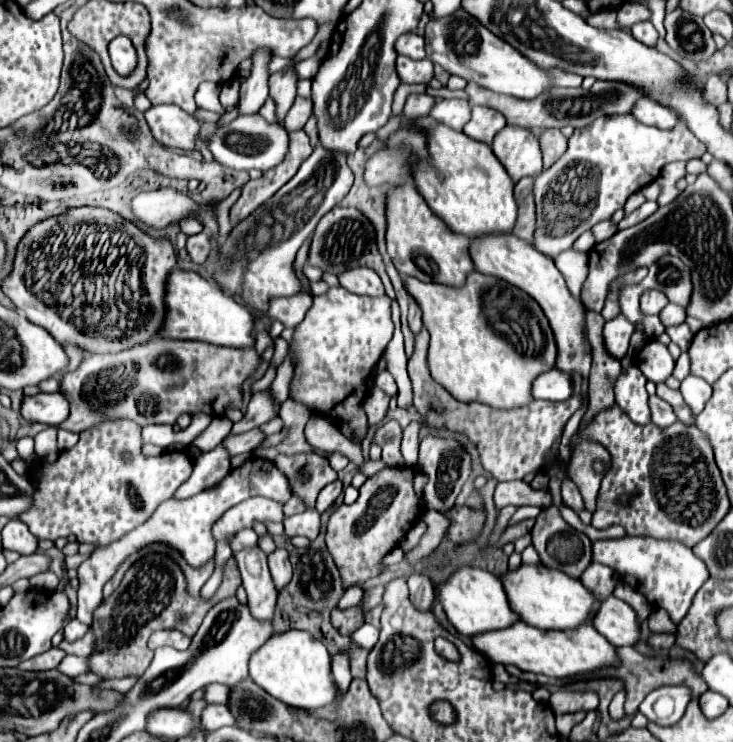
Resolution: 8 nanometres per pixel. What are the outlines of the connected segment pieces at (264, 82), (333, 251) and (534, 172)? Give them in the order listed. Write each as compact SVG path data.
M258 50L252 60L254 60L254 68L250 78L242 80L240 84L240 102L238 102L238 112L242 116L246 114L256 114L262 104L268 98L268 70L266 64L272 58L270 50Z
M336 206L326 216L322 216L322 220L318 222L318 226L316 226L314 234L312 234L308 264L320 268L322 272L330 272L330 274L336 274L336 276L342 274L344 270L350 270L350 268L368 266L368 268L376 270L376 274L384 282L386 294L390 298L394 298L390 278L388 278L388 274L384 270L384 264L382 264L382 258L380 258L380 254L376 250L376 234L372 230L372 224L356 208L340 208L340 206Z
M506 126L496 134L492 150L512 182L518 182L524 176L538 176L542 172L540 144L530 130Z

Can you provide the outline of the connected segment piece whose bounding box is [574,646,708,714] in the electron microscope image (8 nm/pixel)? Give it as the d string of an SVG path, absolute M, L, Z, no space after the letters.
M620 646L616 648L616 658L618 658L618 667L607 667L599 669L600 672L595 672L589 675L576 676L574 680L589 680L590 678L616 678L624 680L624 688L626 688L626 704L624 704L624 712L626 714L634 714L640 706L640 702L646 698L648 692L656 690L658 686L666 686L666 684L676 684L676 686L686 686L692 692L692 698L700 698L708 688L702 682L702 678L694 672L690 662L670 662L664 656L642 656L638 654L634 648L630 646Z

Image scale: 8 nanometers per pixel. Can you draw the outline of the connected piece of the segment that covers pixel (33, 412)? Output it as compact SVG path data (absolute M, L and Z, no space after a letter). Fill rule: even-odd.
M38 392L34 396L24 396L20 404L20 414L28 422L42 422L50 426L58 426L68 418L68 402L58 392L46 394Z

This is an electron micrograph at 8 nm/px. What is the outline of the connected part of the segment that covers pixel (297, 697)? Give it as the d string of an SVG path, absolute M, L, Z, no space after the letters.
M302 630L272 634L256 652L252 652L250 678L270 696L302 710L320 708L332 702L332 698L336 696L330 672L330 654L326 646L320 640L312 638L312 634Z

